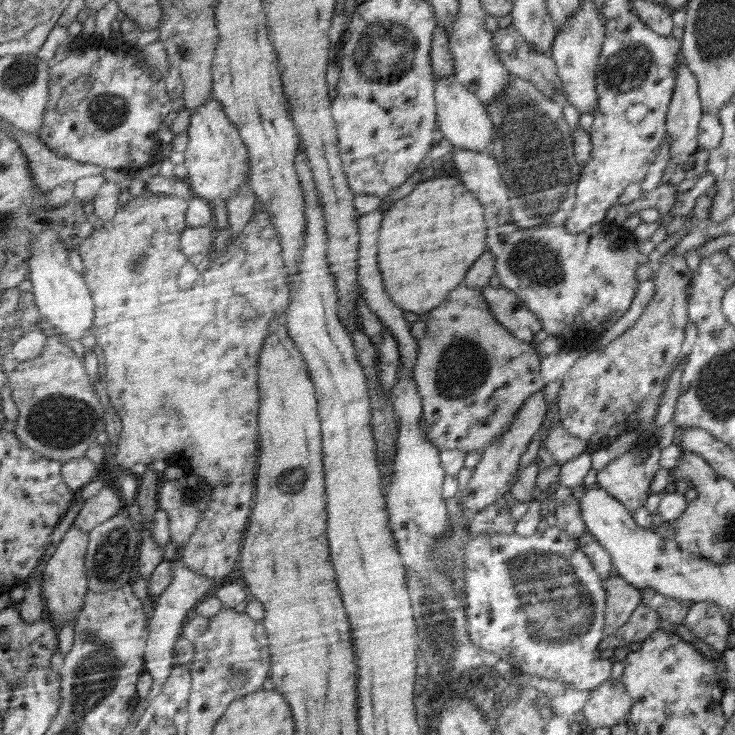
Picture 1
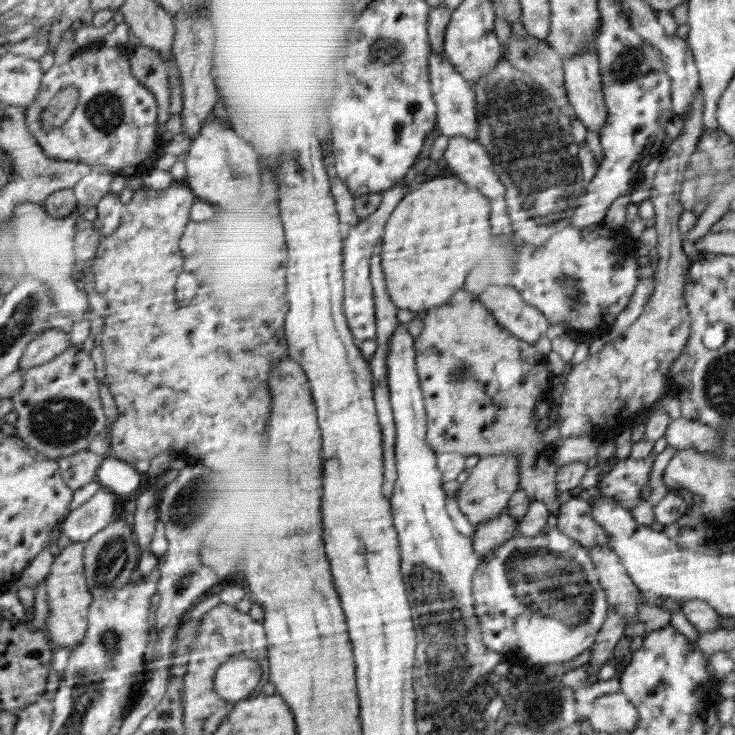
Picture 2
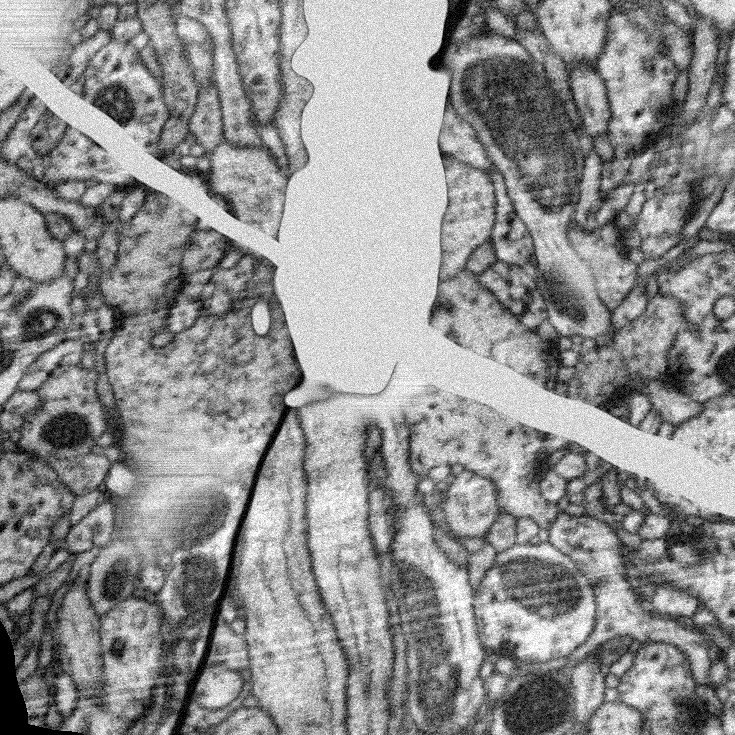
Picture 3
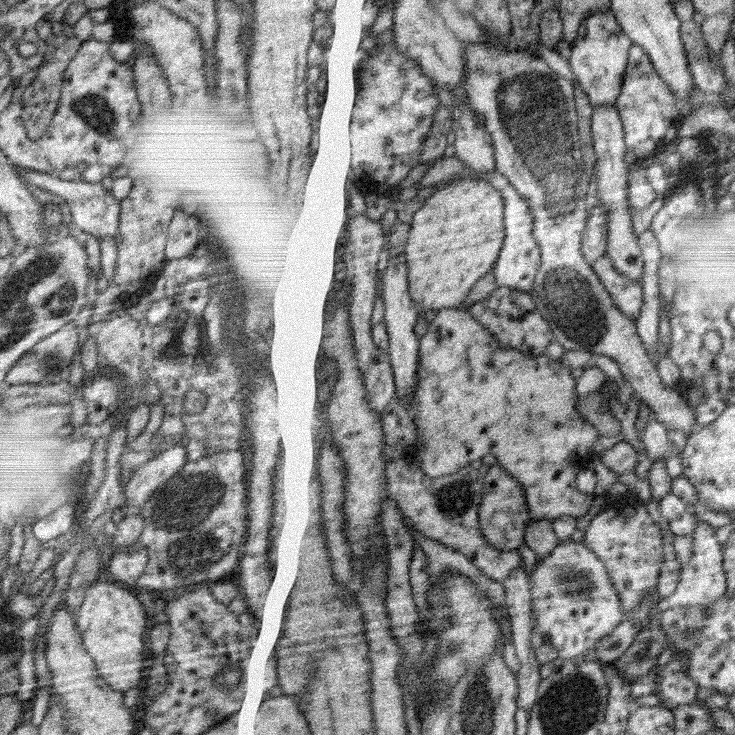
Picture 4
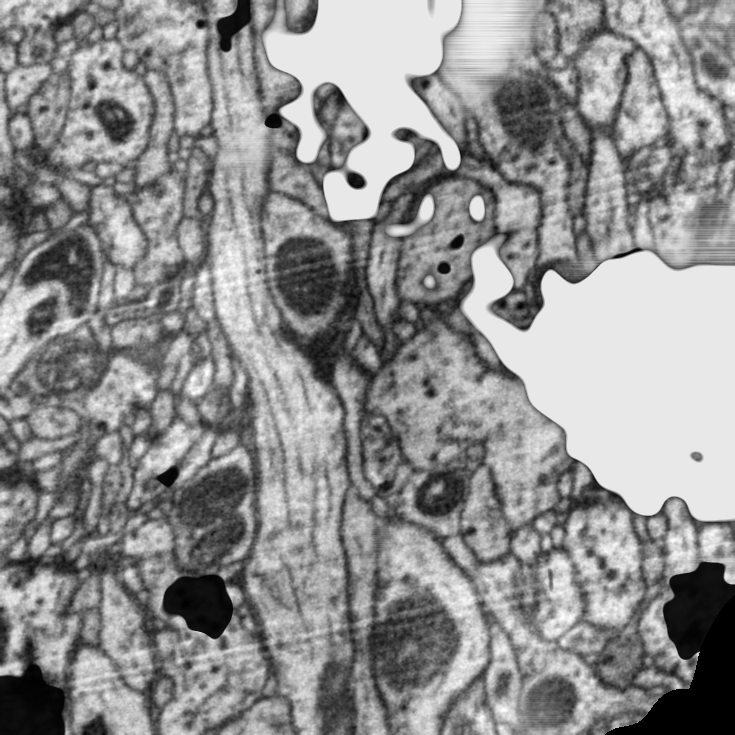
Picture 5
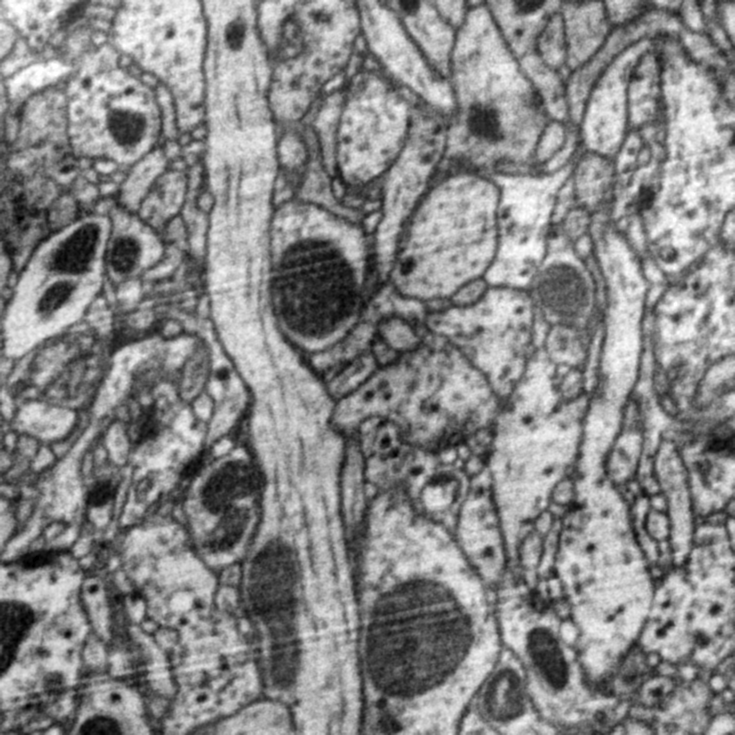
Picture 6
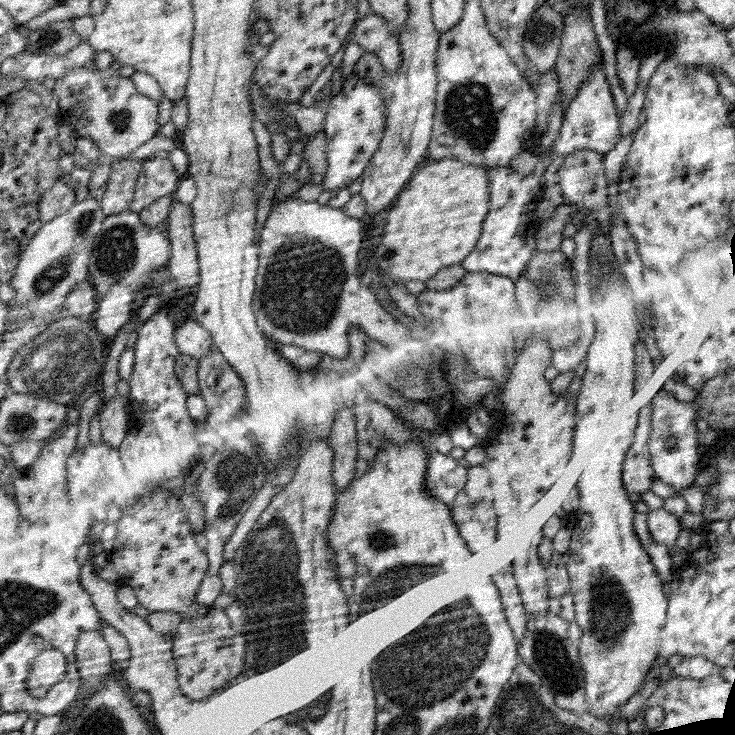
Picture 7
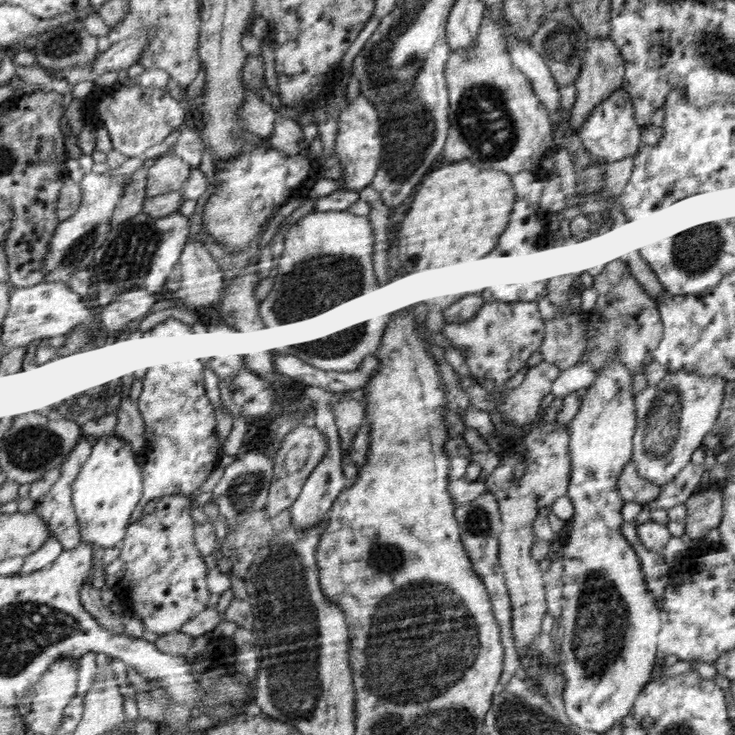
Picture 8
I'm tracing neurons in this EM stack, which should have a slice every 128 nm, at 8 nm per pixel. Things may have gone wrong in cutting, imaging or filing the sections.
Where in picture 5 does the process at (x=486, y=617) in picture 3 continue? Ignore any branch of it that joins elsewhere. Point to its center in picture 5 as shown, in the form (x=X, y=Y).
(x=558, y=602)

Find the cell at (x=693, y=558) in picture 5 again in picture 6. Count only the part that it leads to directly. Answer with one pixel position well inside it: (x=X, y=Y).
(x=670, y=471)

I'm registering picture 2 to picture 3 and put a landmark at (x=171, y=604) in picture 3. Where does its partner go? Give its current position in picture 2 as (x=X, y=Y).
(x=166, y=590)

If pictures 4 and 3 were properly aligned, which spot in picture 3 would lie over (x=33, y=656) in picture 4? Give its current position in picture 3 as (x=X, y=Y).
(x=55, y=669)

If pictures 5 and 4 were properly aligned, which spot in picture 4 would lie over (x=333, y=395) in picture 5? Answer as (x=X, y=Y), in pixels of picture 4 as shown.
(x=348, y=397)

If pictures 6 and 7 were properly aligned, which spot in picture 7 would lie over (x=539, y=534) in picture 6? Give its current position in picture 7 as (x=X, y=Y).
(x=549, y=538)

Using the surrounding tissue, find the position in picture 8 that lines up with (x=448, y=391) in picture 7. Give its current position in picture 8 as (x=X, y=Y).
(x=456, y=413)

